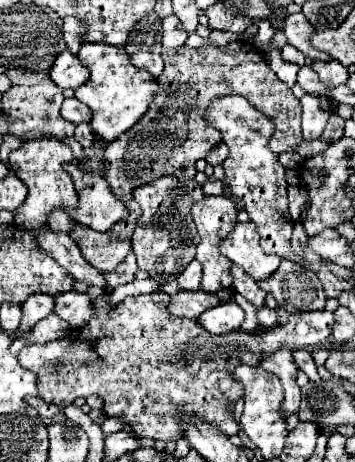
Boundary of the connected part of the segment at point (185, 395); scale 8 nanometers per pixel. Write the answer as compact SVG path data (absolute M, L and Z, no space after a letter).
M156 290L152 294L128 296L110 314L106 314L106 310L110 310L110 294L100 296L96 300L96 318L92 318L92 322L84 326L84 330L72 332L72 338L68 336L48 344L22 348L18 354L20 364L26 370L38 374L40 398L44 398L46 402L66 408L78 396L86 398L90 394L96 394L104 400L106 416L124 416L140 438L152 438L162 442L180 440L182 424L176 418L178 410L196 412L200 418L220 426L220 430L232 436L238 432L238 424L232 412L238 399L244 395L243 386L234 377L234 370L240 364L256 366L260 350L276 350L280 346L296 350L322 344L330 336L334 324L334 314L320 310L290 314L286 324L276 330L266 330L264 338L260 338L258 334L244 334L240 330L226 336L212 336L196 320L172 316L167 308L169 302L170 296L167 293Z

